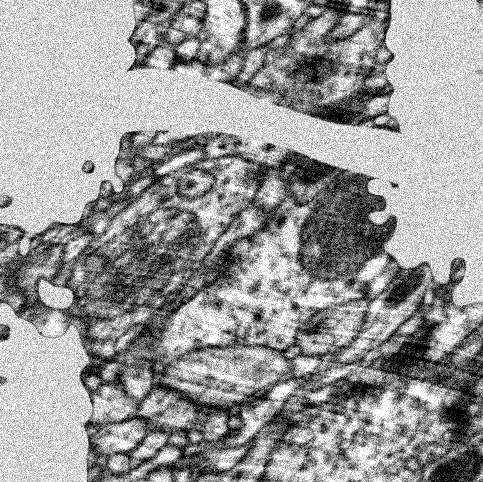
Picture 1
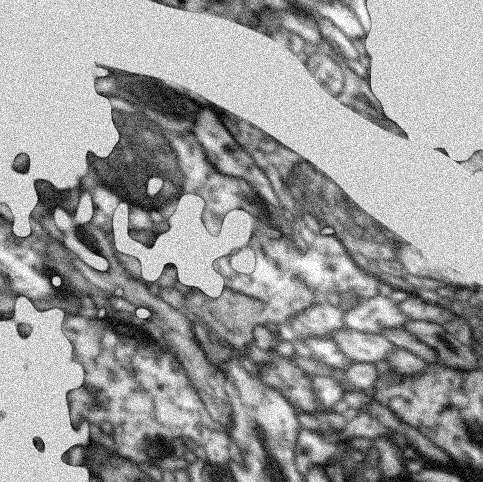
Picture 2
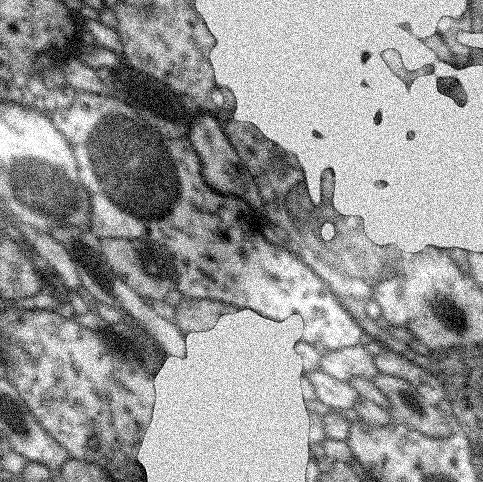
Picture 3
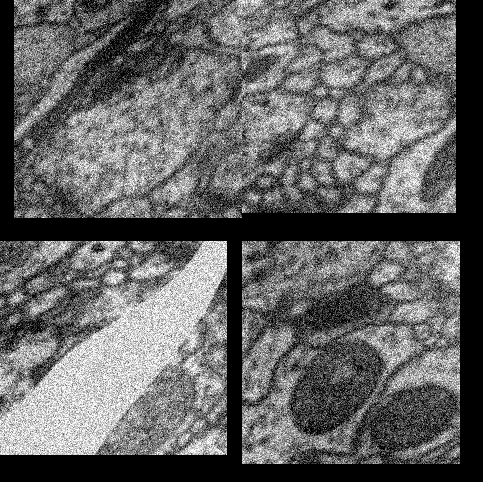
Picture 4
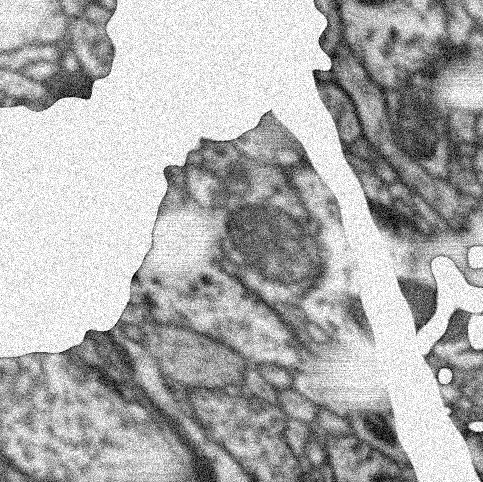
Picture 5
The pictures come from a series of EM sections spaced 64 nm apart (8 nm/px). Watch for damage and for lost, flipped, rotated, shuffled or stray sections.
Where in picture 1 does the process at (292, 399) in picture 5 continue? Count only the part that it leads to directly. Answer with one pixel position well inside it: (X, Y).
(113, 439)

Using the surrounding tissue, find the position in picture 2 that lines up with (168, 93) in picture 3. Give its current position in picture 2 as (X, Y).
(163, 88)

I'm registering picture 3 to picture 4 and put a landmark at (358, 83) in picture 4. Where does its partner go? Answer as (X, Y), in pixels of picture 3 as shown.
(310, 393)

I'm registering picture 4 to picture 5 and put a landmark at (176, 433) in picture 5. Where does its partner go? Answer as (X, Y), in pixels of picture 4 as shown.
(36, 137)

